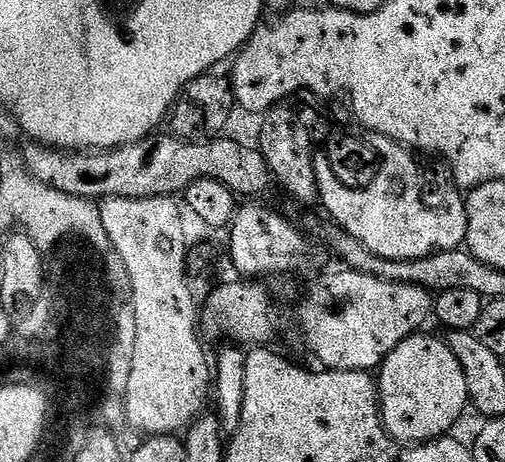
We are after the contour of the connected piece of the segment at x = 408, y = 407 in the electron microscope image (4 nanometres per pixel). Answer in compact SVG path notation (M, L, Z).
M416 332L406 338L379 367L379 408L383 427L396 442L422 444L452 433L459 417L469 410L465 372L442 337Z

